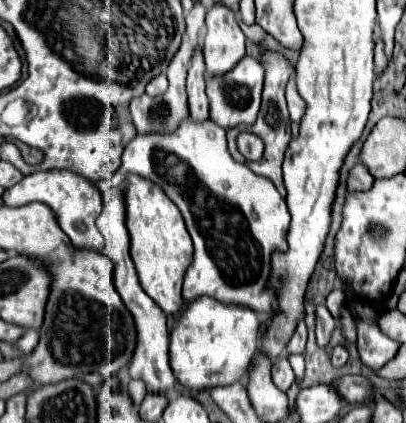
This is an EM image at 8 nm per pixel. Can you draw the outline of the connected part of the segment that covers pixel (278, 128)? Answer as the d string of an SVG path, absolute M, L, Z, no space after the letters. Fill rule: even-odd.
M263 50L261 52L261 64L265 68L265 82L263 82L263 102L261 102L261 110L257 116L257 122L251 126L237 126L231 128L227 132L227 142L229 142L229 152L237 162L245 162L245 158L241 156L241 152L237 150L237 132L255 132L263 144L263 156L257 162L247 162L249 168L259 174L269 178L277 190L285 196L285 186L283 186L283 176L281 176L281 164L283 164L283 154L291 142L291 120L289 120L289 112L287 112L287 104L285 104L285 84L289 80L289 76L295 72L295 66L281 54L281 52L273 52L273 50Z

